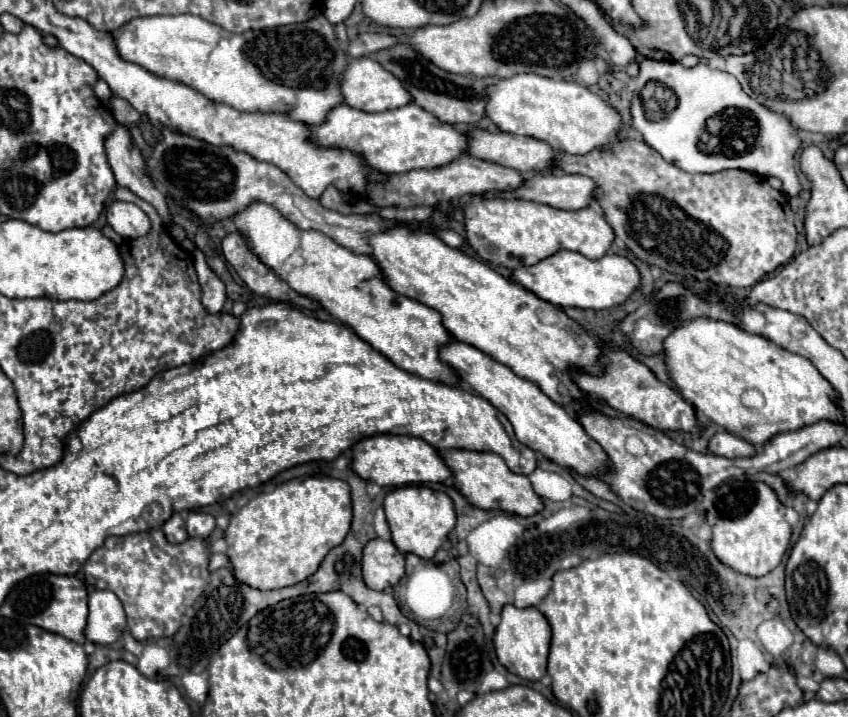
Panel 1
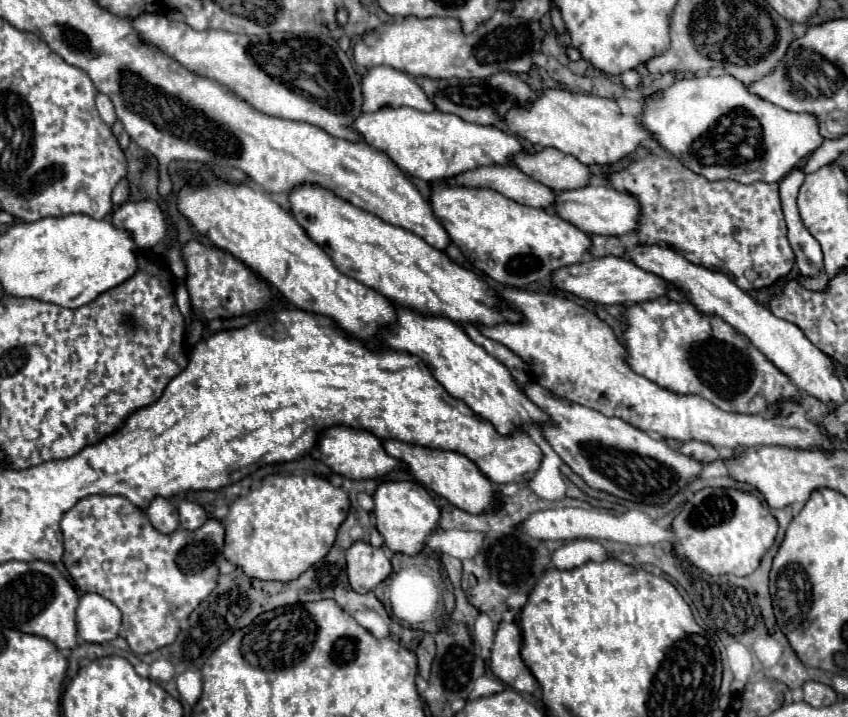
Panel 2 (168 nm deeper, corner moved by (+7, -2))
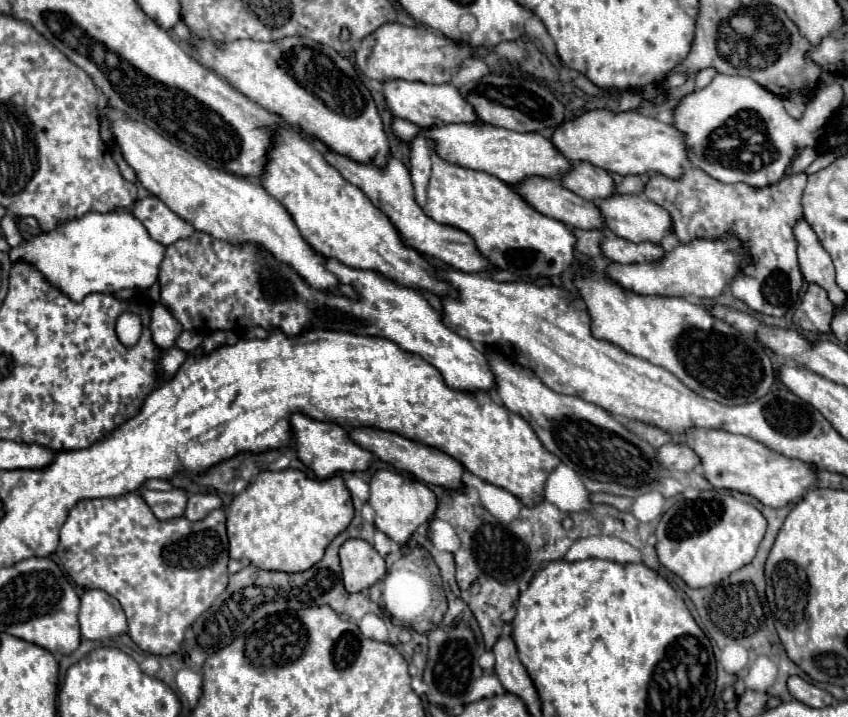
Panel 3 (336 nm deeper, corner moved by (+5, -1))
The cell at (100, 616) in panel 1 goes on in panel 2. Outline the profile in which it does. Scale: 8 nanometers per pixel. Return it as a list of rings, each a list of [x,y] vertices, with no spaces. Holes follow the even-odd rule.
[[[83,594],[77,606],[77,630],[85,642],[109,642],[117,638],[121,612],[103,596]]]

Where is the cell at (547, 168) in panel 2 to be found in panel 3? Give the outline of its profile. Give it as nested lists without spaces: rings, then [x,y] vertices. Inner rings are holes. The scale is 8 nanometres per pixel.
[[[573,163],[573,169],[561,179],[561,185],[587,201],[601,201],[615,193],[611,175],[591,163]]]

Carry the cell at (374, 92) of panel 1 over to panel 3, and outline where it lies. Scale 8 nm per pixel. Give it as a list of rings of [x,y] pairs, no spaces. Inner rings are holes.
[[[385,81],[385,101],[393,115],[407,119],[419,127],[431,129],[431,127],[443,127],[449,123],[479,123],[479,117],[475,115],[475,109],[463,99],[459,89],[453,83],[441,83],[441,85],[429,85],[421,81]]]

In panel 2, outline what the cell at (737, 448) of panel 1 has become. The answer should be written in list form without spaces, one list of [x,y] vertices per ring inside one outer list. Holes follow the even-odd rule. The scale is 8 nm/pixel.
[[[697,440],[685,442],[679,450],[685,452],[687,456],[693,456],[695,460],[701,460],[701,462],[711,462],[711,460],[721,458],[721,452],[715,446],[711,446],[707,442],[697,442]]]

